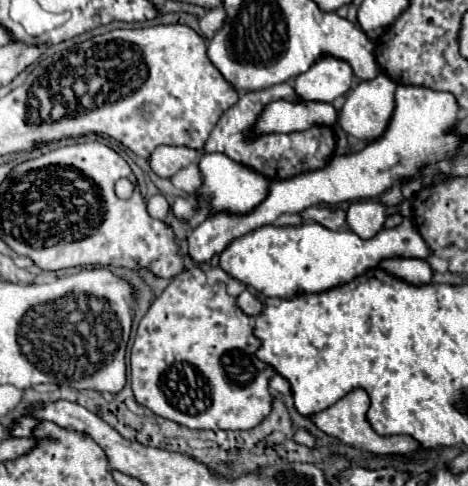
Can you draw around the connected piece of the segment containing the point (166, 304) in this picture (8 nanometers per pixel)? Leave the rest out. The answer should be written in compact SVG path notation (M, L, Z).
M191 268L187 272L181 272L179 276L175 276L169 286L163 290L163 294L159 298L155 298L155 302L151 304L151 308L147 310L147 314L141 318L139 328L137 328L137 336L133 342L133 350L131 350L131 386L133 386L133 394L137 398L139 404L147 406L149 410L153 410L157 416L169 418L177 424L189 426L189 428L199 428L199 430L249 430L255 428L257 424L261 424L263 418L267 418L271 414L271 406L273 406L273 396L269 392L269 380L275 376L273 366L265 364L263 360L257 358L257 350L259 350L261 342L255 338L253 334L253 326L251 326L251 318L247 314L243 314L237 304L235 298L231 294L227 294L227 288L223 282L215 282L209 284L207 276L201 268Z

